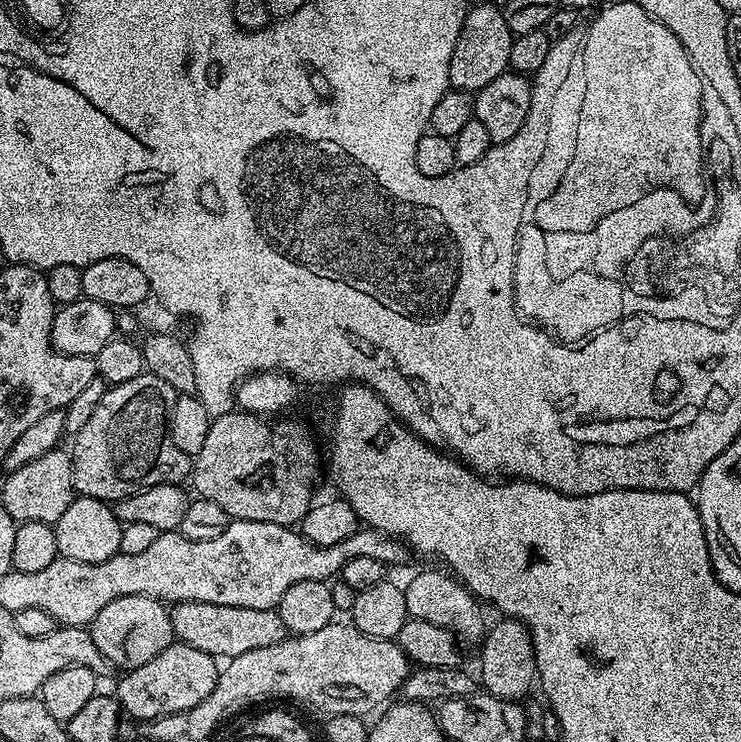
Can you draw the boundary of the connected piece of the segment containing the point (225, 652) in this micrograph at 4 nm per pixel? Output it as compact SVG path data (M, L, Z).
M182 602L172 604L172 635L179 643L194 646L194 650L202 650L217 658L231 658L238 654L246 654L250 650L260 650L262 646L274 646L279 640L285 639L286 629L279 611L250 610L246 606L218 606L214 602Z

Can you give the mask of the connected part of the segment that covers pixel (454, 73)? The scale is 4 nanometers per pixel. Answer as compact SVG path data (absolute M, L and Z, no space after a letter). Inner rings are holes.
M473 3L469 7L458 42L454 42L454 54L450 58L449 85L455 91L475 94L481 92L494 78L509 71L510 46L514 35L506 24L503 7Z

